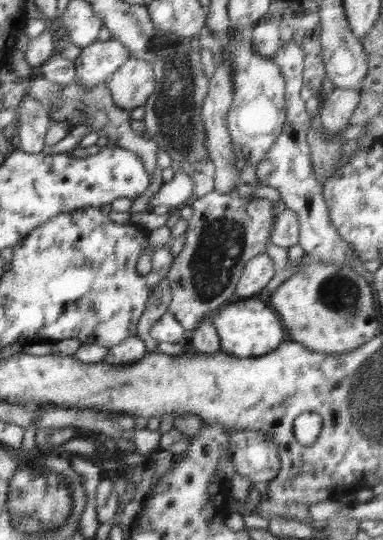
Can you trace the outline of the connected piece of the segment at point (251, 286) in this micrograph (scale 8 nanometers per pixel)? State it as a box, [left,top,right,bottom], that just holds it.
[234,252,276,299]

